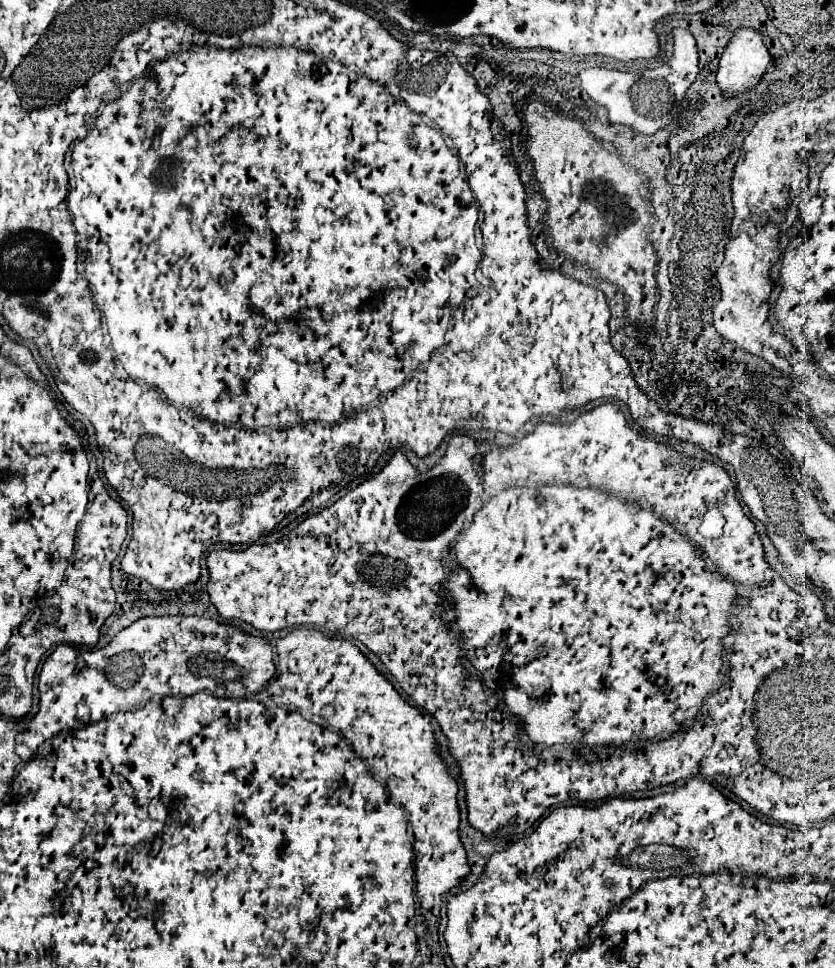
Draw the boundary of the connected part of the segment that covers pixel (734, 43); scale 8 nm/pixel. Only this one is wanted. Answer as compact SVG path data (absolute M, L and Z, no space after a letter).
M739 29L727 45L719 69L717 87L725 99L743 95L759 85L771 61L763 37L751 29Z

